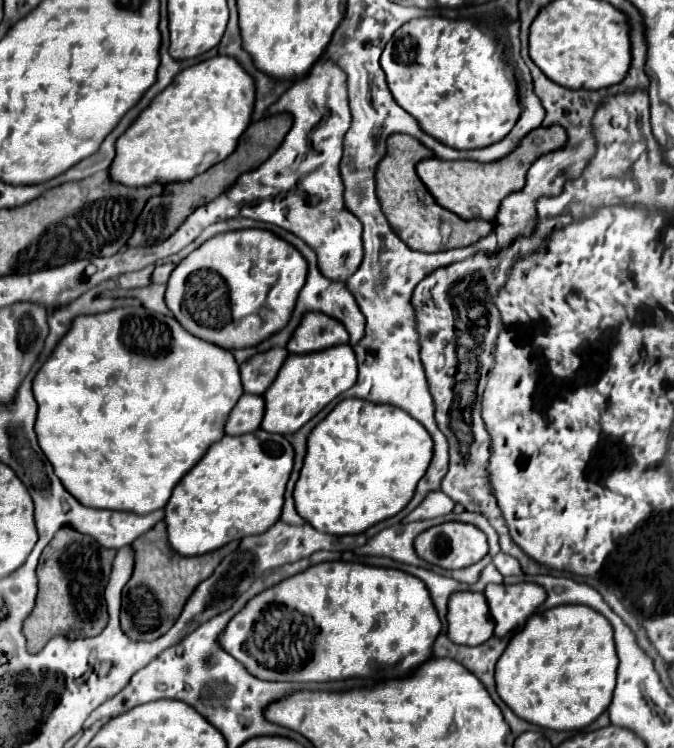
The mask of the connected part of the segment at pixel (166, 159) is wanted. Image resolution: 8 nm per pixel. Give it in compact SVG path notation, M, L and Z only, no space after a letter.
M216 56L204 60L196 66L182 70L172 84L160 92L146 110L130 124L130 128L118 138L114 164L110 164L110 180L118 180L118 184L130 184L130 188L140 188L146 184L174 184L186 182L194 176L206 172L210 166L228 158L240 134L246 130L250 122L254 106L254 80L242 70L242 66L230 56Z

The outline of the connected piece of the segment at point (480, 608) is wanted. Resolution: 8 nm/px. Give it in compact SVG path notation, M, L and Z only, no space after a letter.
M456 592L448 602L448 638L454 644L478 646L494 634L488 600L480 592Z

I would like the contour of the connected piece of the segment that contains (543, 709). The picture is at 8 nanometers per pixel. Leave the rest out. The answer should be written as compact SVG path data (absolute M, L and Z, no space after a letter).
M564 604L560 608L534 614L528 624L512 636L508 648L496 664L496 688L498 696L518 718L540 728L578 732L592 724L608 708L616 686L616 668L618 658L610 622L604 616L598 616L592 608Z

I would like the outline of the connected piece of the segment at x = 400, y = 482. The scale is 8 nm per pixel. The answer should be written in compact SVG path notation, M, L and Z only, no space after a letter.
M358 398L342 400L336 408L310 432L308 450L300 478L294 488L298 514L316 530L344 536L362 534L366 528L396 516L414 496L418 480L426 474L434 456L432 436L408 412L396 406L380 406Z

